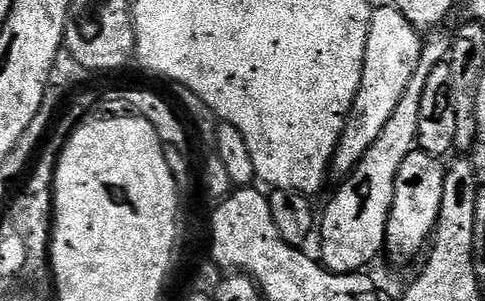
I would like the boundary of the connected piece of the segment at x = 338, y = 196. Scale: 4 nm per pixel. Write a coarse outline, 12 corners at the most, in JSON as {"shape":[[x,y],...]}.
{"shape":[[453,34],[424,39],[395,113],[319,218],[319,261],[364,271],[385,249],[395,176],[417,146],[427,76]]}

